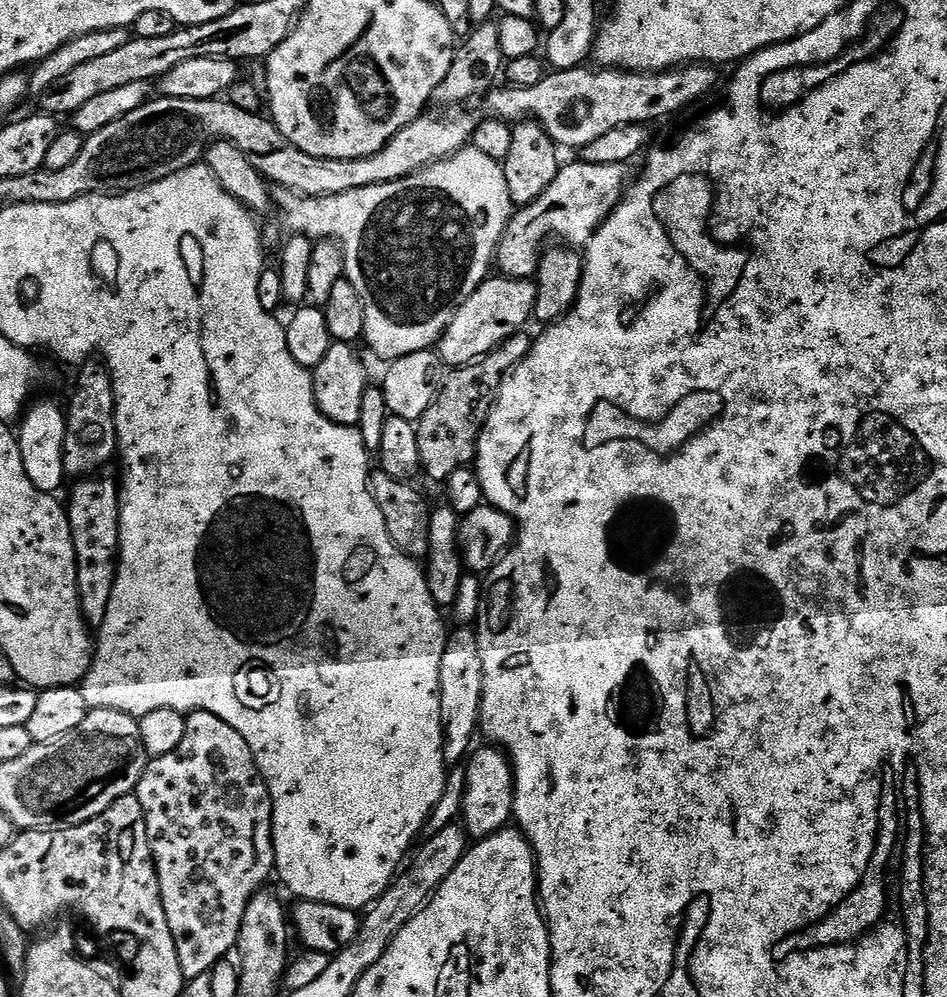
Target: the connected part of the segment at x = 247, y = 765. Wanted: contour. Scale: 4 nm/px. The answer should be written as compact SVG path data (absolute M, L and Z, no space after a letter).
M190 712L186 716L186 738L182 738L176 753L149 759L148 768L142 774L134 794L144 811L152 860L156 863L156 873L160 883L162 906L166 910L166 922L170 922L170 930L174 934L174 946L178 950L178 962L182 966L182 974L185 981L190 981L200 974L211 972L217 962L225 959L235 949L238 930L242 926L242 914L246 914L246 906L250 902L250 898L269 883L268 879L273 879L276 855L272 845L270 790L254 762L254 754L250 750L250 746L246 746L246 738L242 738L242 734L238 734L238 730L234 730L234 726L226 726L226 722L222 722L222 718L209 712Z

